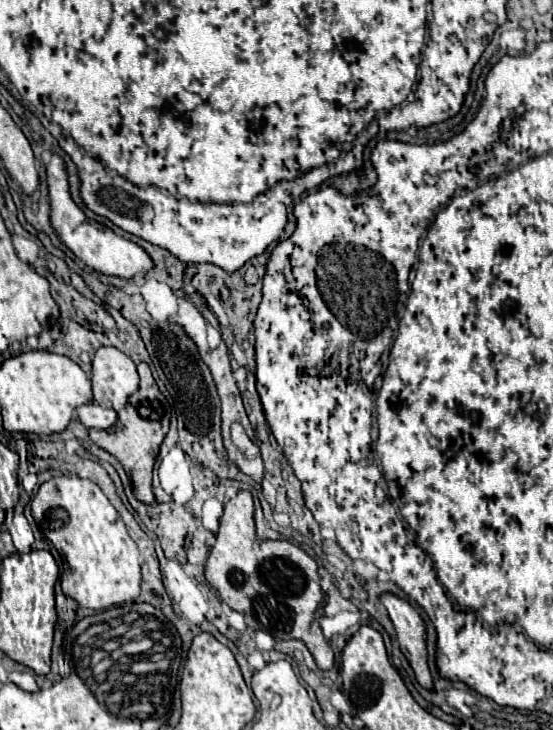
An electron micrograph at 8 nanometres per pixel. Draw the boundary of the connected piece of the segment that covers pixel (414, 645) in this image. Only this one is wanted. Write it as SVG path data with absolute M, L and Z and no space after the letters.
M383 592L379 596L379 602L385 606L395 632L397 632L397 642L405 658L409 660L417 682L423 688L431 688L433 680L429 674L427 666L427 650L425 650L425 626L419 614L409 606L409 602L397 598L395 594Z

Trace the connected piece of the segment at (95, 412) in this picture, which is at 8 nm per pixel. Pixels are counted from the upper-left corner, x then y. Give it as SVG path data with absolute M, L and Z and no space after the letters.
M89 402L77 408L77 416L87 428L111 428L117 412L113 408L103 408L97 402Z

